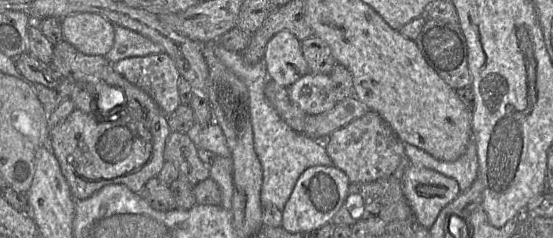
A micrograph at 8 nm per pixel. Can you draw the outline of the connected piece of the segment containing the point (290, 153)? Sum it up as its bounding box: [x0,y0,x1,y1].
[211,42,333,212]

